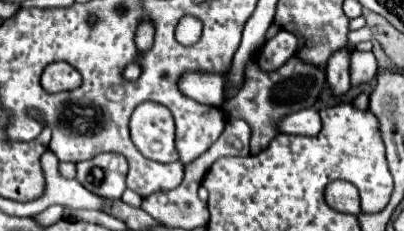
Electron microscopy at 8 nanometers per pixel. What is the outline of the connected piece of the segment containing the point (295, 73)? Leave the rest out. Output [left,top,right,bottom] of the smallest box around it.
[223,56,325,154]

